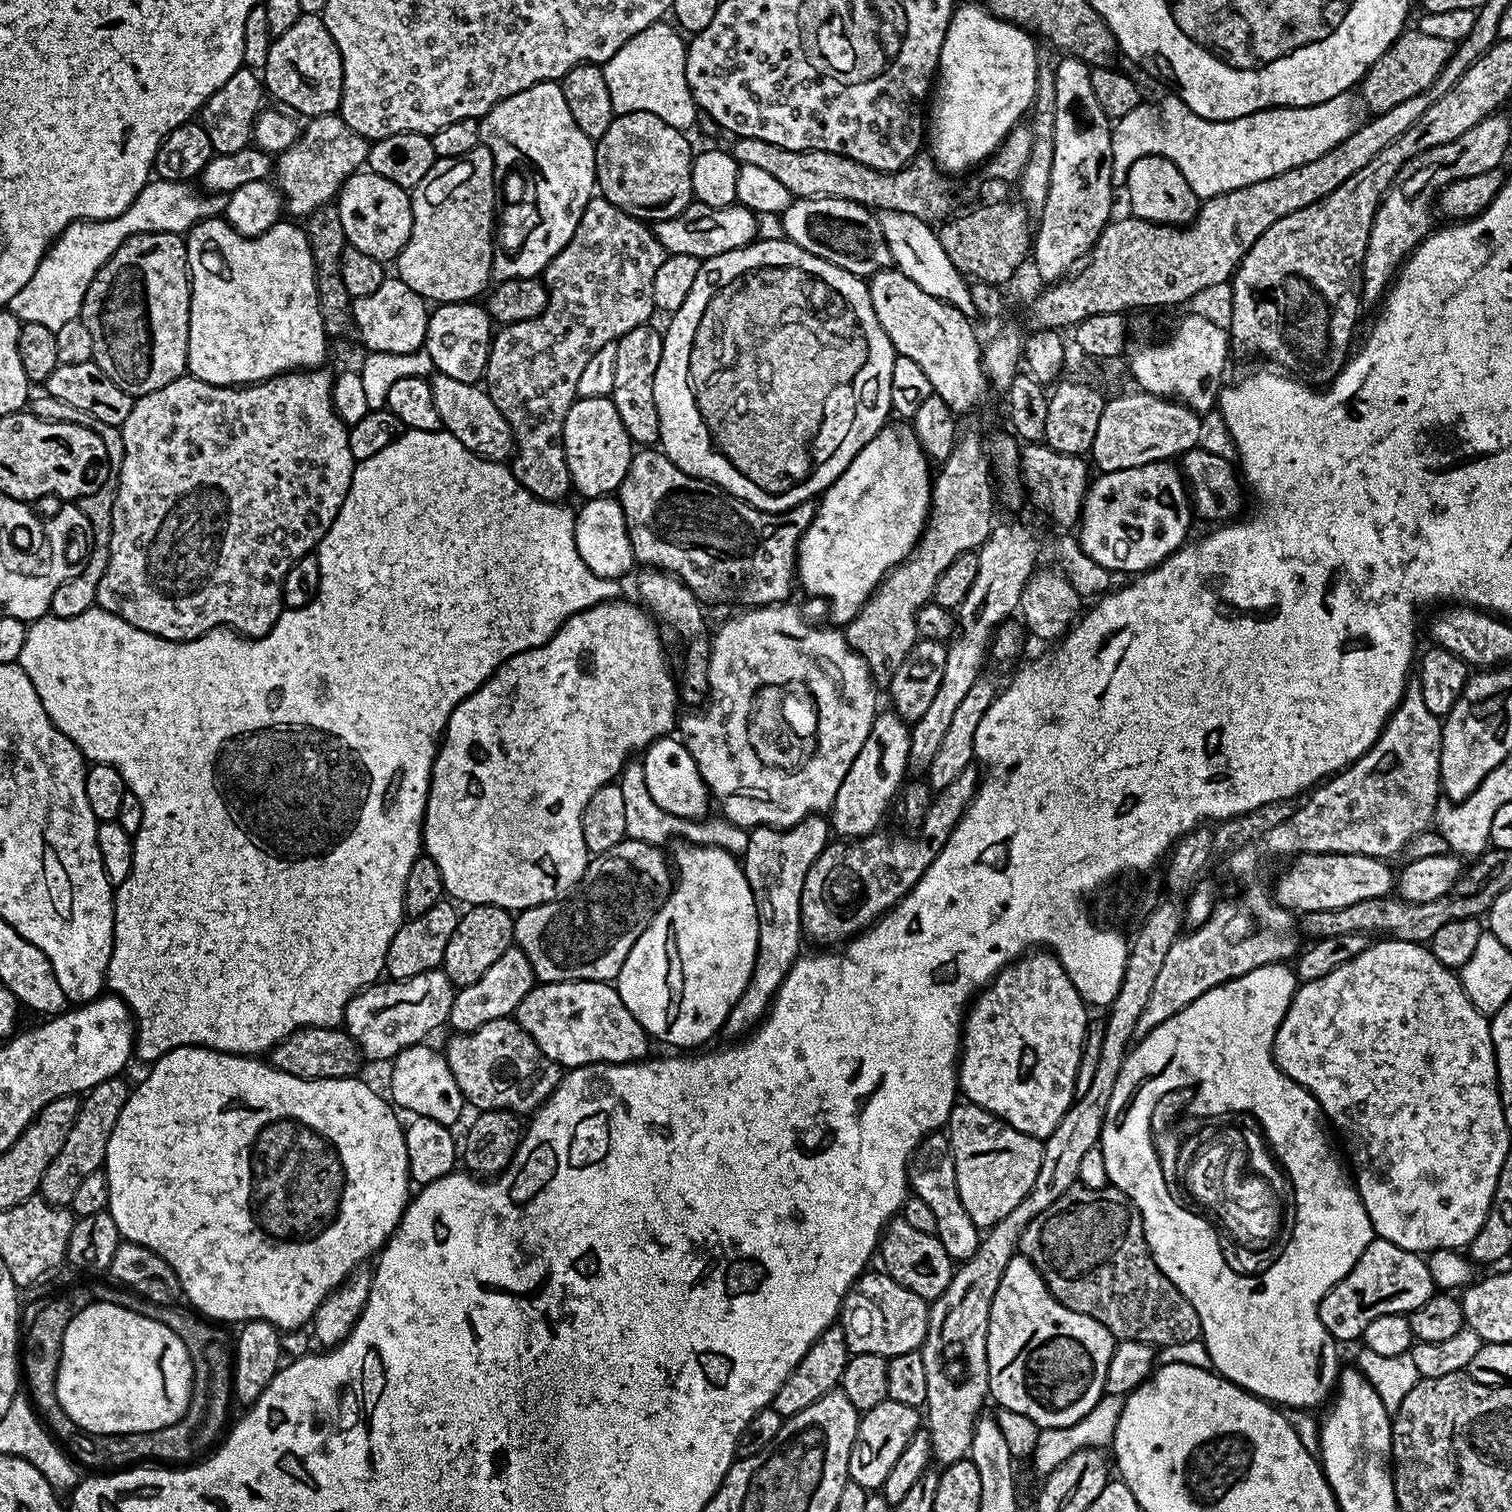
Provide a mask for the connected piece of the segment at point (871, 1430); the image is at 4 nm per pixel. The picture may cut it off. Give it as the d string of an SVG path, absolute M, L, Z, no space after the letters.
M883 1400L881 1404L874 1406L874 1410L863 1413L854 1446L850 1450L849 1481L866 1490L883 1489L886 1474L890 1474L890 1469L894 1467L894 1462L898 1462L902 1450L906 1450L912 1435L921 1431L921 1428L921 1413L910 1406L902 1406L902 1402Z

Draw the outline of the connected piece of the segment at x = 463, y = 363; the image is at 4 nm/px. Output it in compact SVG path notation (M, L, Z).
M483 303L436 304L428 318L423 351L430 354L435 371L474 384L484 379L493 335L494 321Z

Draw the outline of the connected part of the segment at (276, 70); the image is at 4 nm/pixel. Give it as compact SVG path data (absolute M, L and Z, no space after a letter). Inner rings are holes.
M301 14L286 34L273 39L270 54L266 54L266 66L262 69L262 83L271 99L273 96L281 100L285 109L301 112L304 118L331 116L339 109L344 89L342 58L319 15Z

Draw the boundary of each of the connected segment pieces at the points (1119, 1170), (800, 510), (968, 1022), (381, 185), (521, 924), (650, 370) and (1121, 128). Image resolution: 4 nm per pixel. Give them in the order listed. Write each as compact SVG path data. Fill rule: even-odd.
M1287 963L1258 966L1237 980L1228 980L1224 984L1219 984L1217 988L1211 988L1206 994L1189 1002L1183 1010L1163 1020L1154 1030L1143 1033L1135 1047L1127 1053L1117 1082L1114 1084L1114 1094L1110 1094L1098 1146L1102 1150L1102 1158L1106 1158L1109 1185L1113 1189L1116 1187L1115 1191L1121 1197L1127 1198L1140 1211L1146 1242L1148 1249L1152 1251L1154 1262L1162 1270L1162 1274L1166 1274L1166 1278L1170 1278L1170 1282L1178 1286L1178 1290L1187 1298L1190 1306L1198 1310L1200 1334L1212 1359L1212 1368L1224 1379L1232 1381L1239 1388L1244 1388L1253 1396L1259 1396L1261 1400L1269 1401L1273 1405L1283 1406L1288 1410L1316 1410L1314 1408L1320 1403L1323 1405L1333 1395L1338 1375L1338 1363L1336 1364L1338 1344L1332 1339L1326 1326L1322 1326L1320 1303L1339 1280L1346 1278L1346 1274L1350 1274L1354 1262L1358 1262L1362 1250L1366 1250L1366 1246L1374 1238L1374 1233L1353 1177L1347 1167L1344 1169L1340 1165L1340 1160L1336 1157L1336 1152L1332 1149L1323 1126L1320 1125L1320 1120L1322 1121L1320 1103L1302 1085L1289 1080L1281 1072L1272 1055L1276 1032L1284 1021L1297 987L1295 971ZM1258 1182L1262 1182L1268 1188L1272 1198L1296 1199L1294 1235L1290 1236L1284 1244L1268 1244L1268 1248L1258 1248L1258 1244L1250 1244L1250 1246L1238 1244L1230 1234L1230 1230L1226 1228L1224 1220L1220 1218L1218 1208L1210 1204L1216 1200L1218 1204L1234 1200L1234 1204L1240 1204L1250 1210L1258 1206L1266 1206L1268 1194L1262 1190Z
M640 450L633 455L632 461L630 462L630 466L626 470L626 478L622 478L622 482L620 483L619 489L618 489L618 499L620 502L620 505L622 506L622 514L626 518L626 528L628 530L628 533L630 534L630 544L632 546L632 558L633 561L637 565L640 566L647 566L649 569L652 570L659 570L661 572L670 572L673 576L678 577L678 579L682 580L684 582L684 585L686 585L687 588L692 591L696 595L696 597L700 600L701 604L705 606L711 606L711 604L744 604L740 606L776 606L779 605L781 602L787 601L784 600L787 598L788 595L792 592L792 584L794 588L794 581L797 579L796 575L796 548L798 545L800 545L800 539L802 538L802 534L806 534L806 530L810 526L810 522L815 518L816 516L816 506L817 501L815 499L811 500L803 500L801 504L798 506L794 506L790 510L786 510L785 512L763 512L762 510L758 510L754 506L750 506L748 503L746 503L744 500L739 500L737 496L731 496L729 492L722 491L717 484L713 484L710 480L699 480L696 476L691 476L690 474L686 474L681 468L679 468L676 463L670 459L669 456L665 456L663 451L660 450Z
M1036 950L1031 954L1021 956L1018 960L1012 961L1007 968L997 972L992 983L987 985L971 1001L970 1007L963 1017L962 1047L958 1053L958 1088L963 1099L969 1104L977 1104L978 1107L985 1108L988 1112L993 1112L998 1119L1005 1120L1010 1126L1014 1126L1014 1130L1022 1130L1027 1136L1047 1138L1054 1130L1054 1126L1058 1126L1062 1114L1066 1114L1066 1110L1071 1108L1074 1103L1080 1051L1084 1048L1084 1034L1088 1031L1090 1023L1090 1015L1088 1016L1087 1010L1089 1011L1086 1007L1086 1001L1078 994L1074 982L1070 982L1070 978L1066 974L1060 959L1051 951Z
M357 170L344 181L338 193L344 239L351 247L385 262L395 261L406 246L412 229L412 197L394 182L367 170Z
M625 838L616 846L610 847L607 855L593 855L589 859L586 883L583 885L584 900L561 898L548 904L525 908L519 913L512 925L515 947L520 948L526 958L530 958L530 966L537 981L545 984L567 980L615 981L622 970L622 962L626 962L626 954L630 954L642 930L646 930L648 923L656 917L656 912L664 905L664 900L673 887L674 872L670 867L669 857L668 860L664 857L660 846Z
M640 324L615 341L618 358L614 358L614 390L611 400L626 426L626 434L633 445L652 446L660 439L658 406L654 402L654 374L658 374L658 362L662 362L664 337L661 329Z
M1343 92L1326 102L1305 108L1267 108L1233 120L1207 120L1194 114L1190 106L1180 100L1179 95L1172 94L1161 102L1160 108L1151 108L1148 102L1141 102L1137 108L1130 110L1130 114L1115 121L1112 129L1112 150L1117 161L1127 161L1128 152L1165 156L1167 160L1174 162L1174 166L1178 166L1178 170L1182 170L1182 178L1190 182L1190 190L1194 190L1196 197L1205 201L1211 196L1226 194L1242 186L1274 178L1294 166L1302 166L1306 162L1314 162L1314 158L1322 158L1326 150L1334 150L1338 142L1342 142L1358 127L1361 119L1361 105L1357 97L1353 96Z

